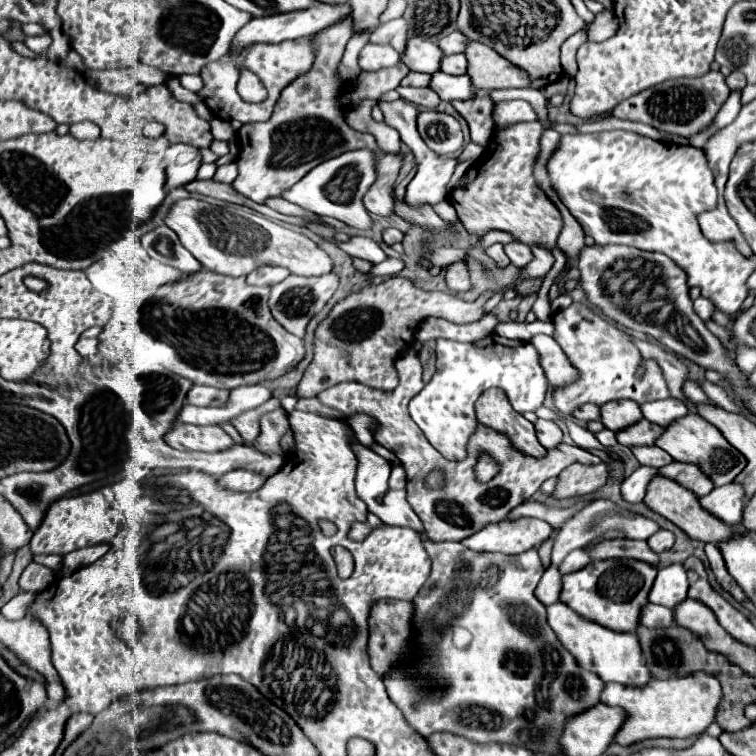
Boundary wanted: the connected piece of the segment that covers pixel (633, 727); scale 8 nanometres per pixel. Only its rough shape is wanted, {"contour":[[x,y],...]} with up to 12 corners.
{"contour":[[705,672],[609,682],[601,702],[621,706],[621,746],[699,736],[715,722],[721,684]]}

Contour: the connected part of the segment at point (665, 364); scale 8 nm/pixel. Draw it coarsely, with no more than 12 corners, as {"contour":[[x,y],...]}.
{"contour":[[631,336],[643,358],[659,364],[671,396],[695,404],[683,396],[681,386],[689,374],[673,352]]}

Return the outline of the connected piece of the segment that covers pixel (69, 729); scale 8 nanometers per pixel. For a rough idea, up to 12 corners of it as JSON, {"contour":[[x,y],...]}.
{"contour":[[75,714],[65,726],[61,746],[69,746],[93,722],[91,714]]}

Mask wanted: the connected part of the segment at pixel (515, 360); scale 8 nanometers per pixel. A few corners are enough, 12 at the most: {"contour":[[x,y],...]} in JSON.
{"contour":[[531,342],[436,343],[409,414],[447,460],[465,458],[475,402],[501,388],[519,414],[549,380]]}

